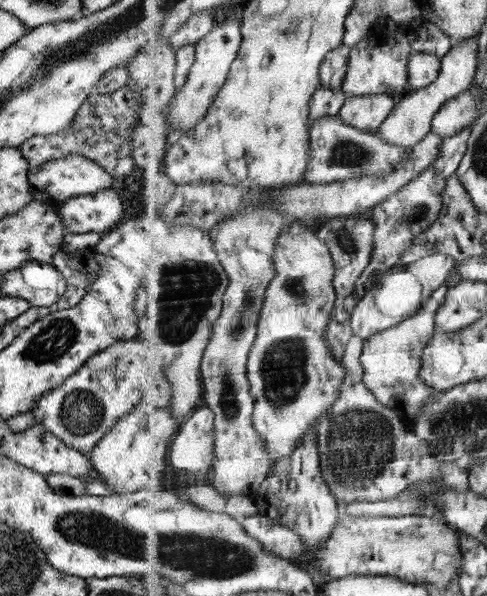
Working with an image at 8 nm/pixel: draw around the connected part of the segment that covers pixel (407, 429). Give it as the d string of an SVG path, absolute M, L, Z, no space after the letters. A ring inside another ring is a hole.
M353 336L348 343L342 364L346 367L347 377L342 385L342 395L333 408L319 422L319 453L323 478L336 496L341 506L353 502L387 502L397 499L398 495L417 481L431 481L431 473L435 471L436 457L429 442L419 438L412 425L401 419L387 404L381 403L374 391L364 382L365 368L362 364L362 353L365 340L361 336Z

